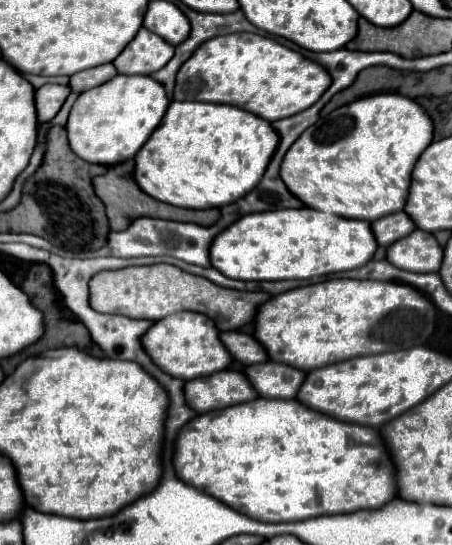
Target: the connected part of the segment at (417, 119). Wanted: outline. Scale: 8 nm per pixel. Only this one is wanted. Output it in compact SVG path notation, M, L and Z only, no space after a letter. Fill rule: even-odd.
M374 94L336 108L294 142L280 166L288 190L320 212L374 222L404 208L412 170L434 138L430 116L400 94Z

